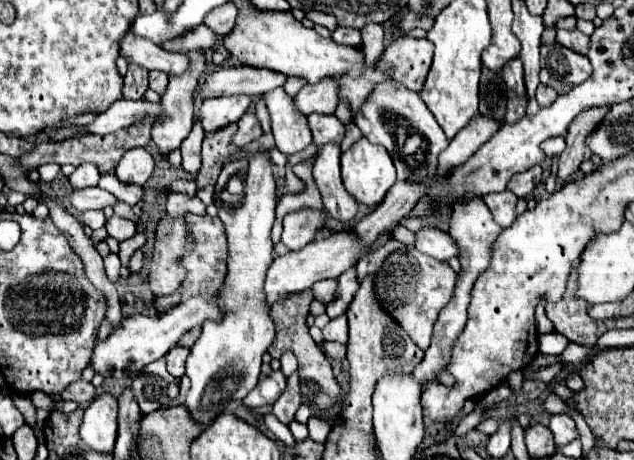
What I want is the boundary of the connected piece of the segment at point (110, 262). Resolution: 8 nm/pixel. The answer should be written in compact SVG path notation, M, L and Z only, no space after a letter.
M109 254L105 258L105 270L107 270L107 278L111 282L117 282L119 280L119 270L121 270L121 262L119 262L119 256L117 254Z

